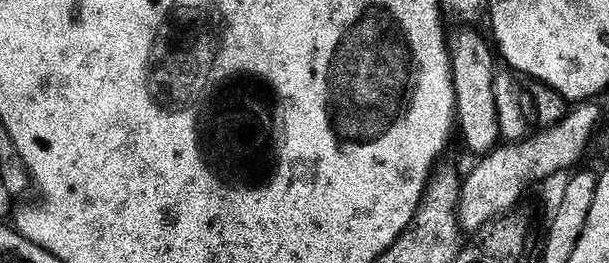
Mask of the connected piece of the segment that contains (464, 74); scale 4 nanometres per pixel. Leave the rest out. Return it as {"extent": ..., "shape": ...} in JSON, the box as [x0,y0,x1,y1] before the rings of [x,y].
{"extent":[446,26,500,157],"shape":[[[462,26],[453,39],[446,40],[447,53],[451,64],[451,88],[455,94],[455,117],[457,131],[463,134],[463,143],[475,154],[482,157],[500,142],[497,104],[493,95],[496,70],[491,61],[492,48],[470,26]]]}

